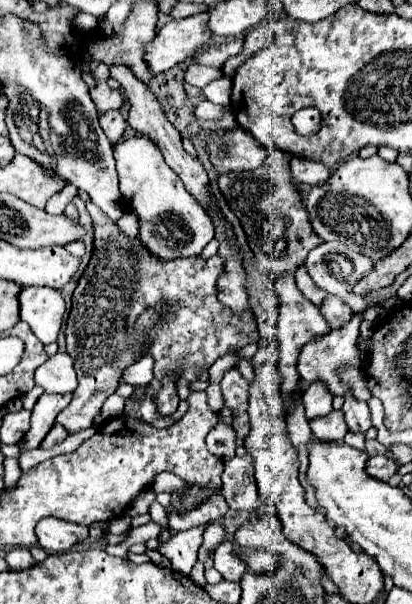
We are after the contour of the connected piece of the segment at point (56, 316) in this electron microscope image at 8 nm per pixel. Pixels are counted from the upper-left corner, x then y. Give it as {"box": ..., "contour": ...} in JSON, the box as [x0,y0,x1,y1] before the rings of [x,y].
{"box":[19,286,65,342],"contour":[[[27,286],[19,294],[21,320],[29,324],[33,334],[43,342],[55,342],[63,324],[65,300],[59,290]]]}

